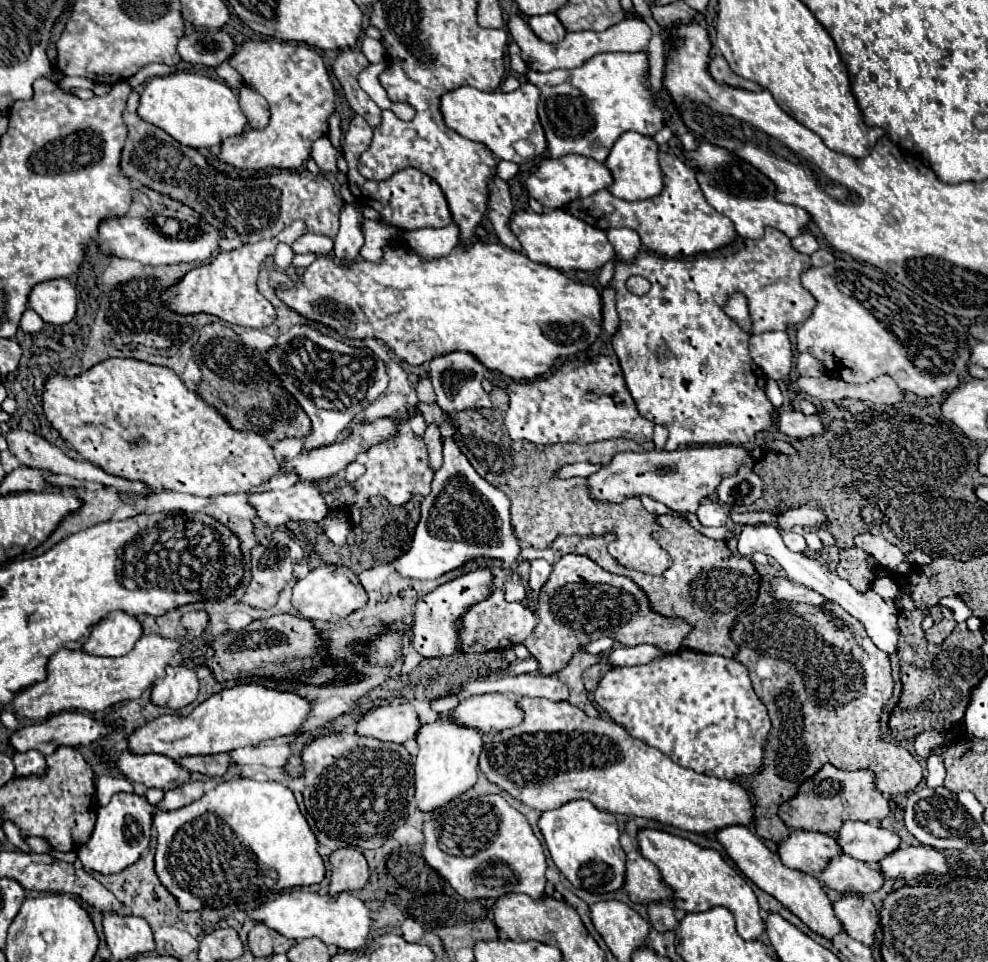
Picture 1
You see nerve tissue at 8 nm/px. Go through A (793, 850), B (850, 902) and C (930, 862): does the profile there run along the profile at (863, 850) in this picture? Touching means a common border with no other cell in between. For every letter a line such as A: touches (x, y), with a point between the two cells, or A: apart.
A: touches (838, 844)
B: apart
C: touches (886, 854)

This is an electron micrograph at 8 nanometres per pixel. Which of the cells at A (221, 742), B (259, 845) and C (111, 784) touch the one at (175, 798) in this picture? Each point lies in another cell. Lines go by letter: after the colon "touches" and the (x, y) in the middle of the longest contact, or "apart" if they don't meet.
A: apart
B: touches (182, 806)
C: apart

